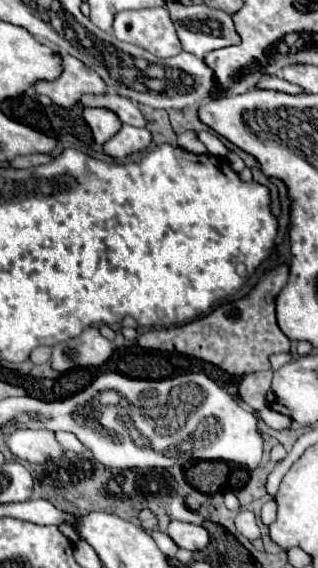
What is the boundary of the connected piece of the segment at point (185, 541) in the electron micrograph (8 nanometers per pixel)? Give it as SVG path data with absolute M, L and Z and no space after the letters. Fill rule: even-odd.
M173 520L167 528L167 534L177 542L179 548L187 550L203 550L209 544L209 532L203 526L189 524L189 522L177 522Z

